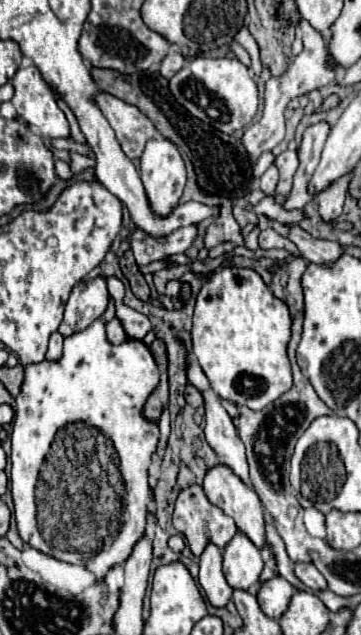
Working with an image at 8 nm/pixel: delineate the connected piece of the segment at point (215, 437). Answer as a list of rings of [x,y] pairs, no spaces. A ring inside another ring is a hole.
[[[188,354],[188,358],[186,358],[186,378],[188,378],[188,382],[190,382],[192,386],[196,386],[196,388],[200,390],[200,394],[202,394],[202,398],[204,398],[204,410],[206,410],[206,414],[204,414],[204,420],[206,420],[204,432],[206,432],[208,444],[216,450],[218,460],[222,460],[222,464],[230,466],[230,468],[242,478],[242,482],[250,482],[248,462],[246,462],[246,454],[244,454],[244,444],[242,444],[242,440],[238,438],[238,432],[236,432],[236,428],[234,428],[234,424],[232,424],[232,418],[230,418],[228,412],[222,408],[220,396],[212,390],[212,386],[210,386],[210,382],[208,382],[206,374],[200,370],[200,366],[198,366],[198,362],[196,362],[196,358],[194,358],[192,354]]]

